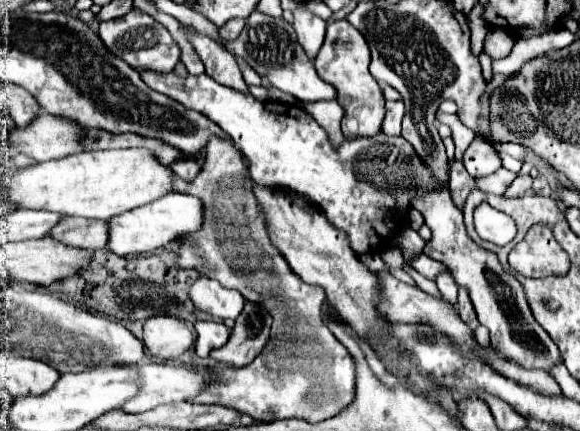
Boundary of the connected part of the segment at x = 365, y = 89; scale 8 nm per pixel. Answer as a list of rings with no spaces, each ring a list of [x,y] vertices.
[[[336,20],[328,24],[326,40],[316,56],[316,72],[318,76],[336,88],[336,100],[344,108],[342,132],[344,136],[374,136],[382,128],[384,120],[384,94],[378,82],[372,78],[370,66],[370,48],[364,36],[348,22]]]

